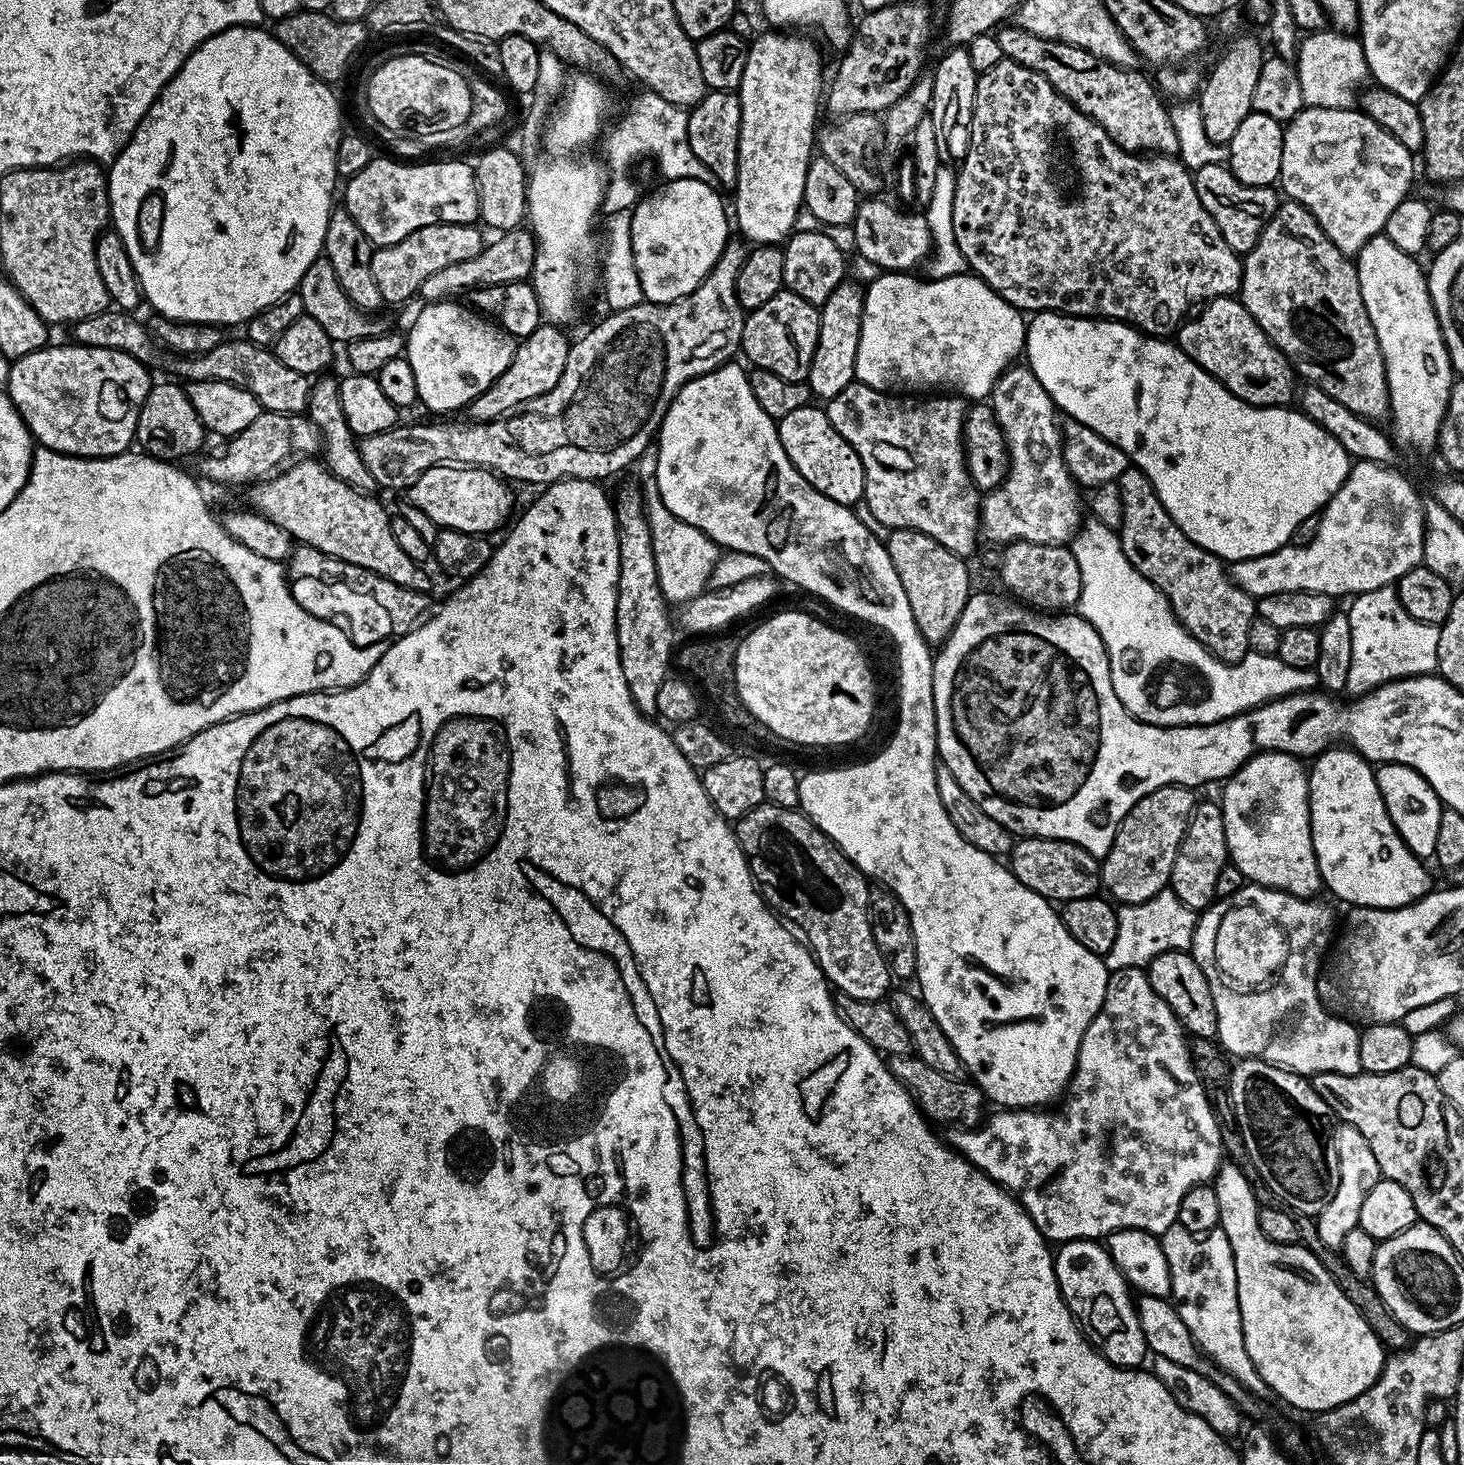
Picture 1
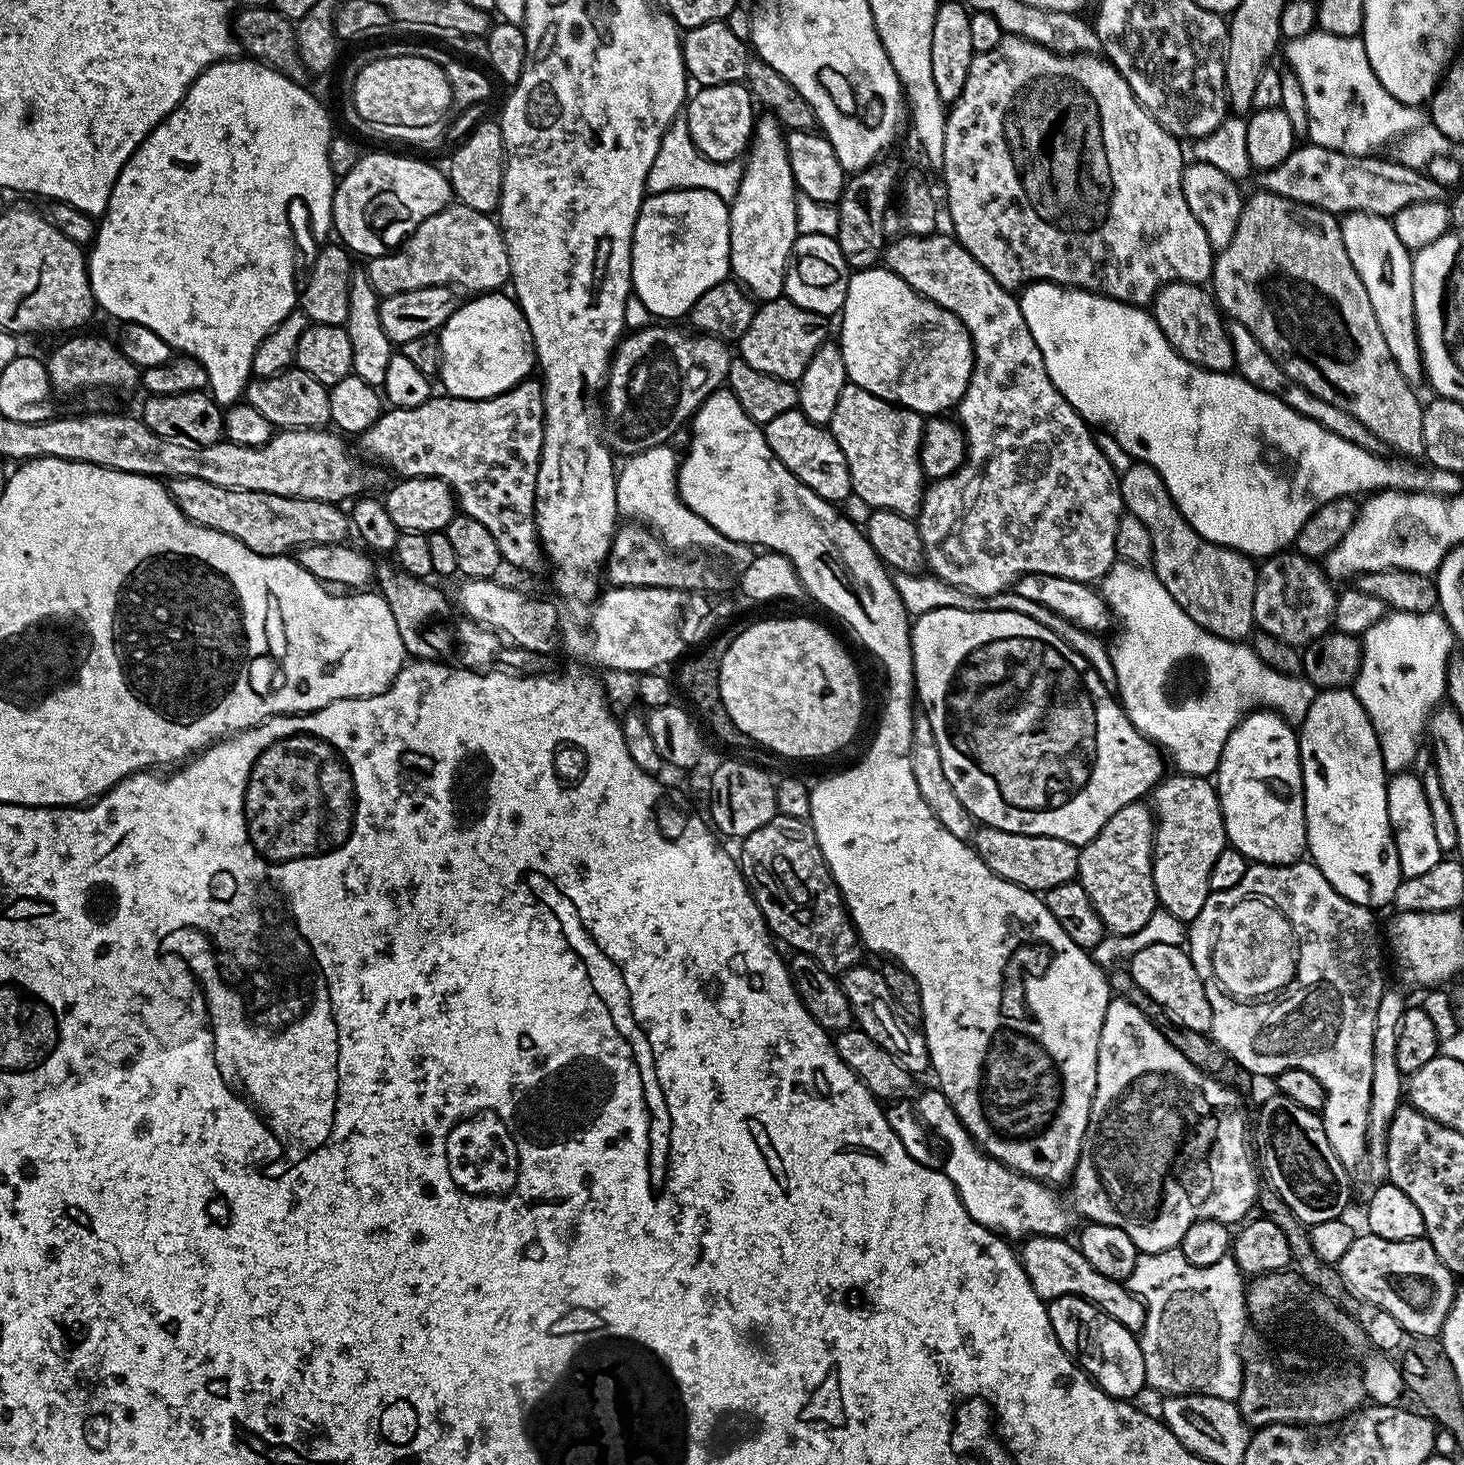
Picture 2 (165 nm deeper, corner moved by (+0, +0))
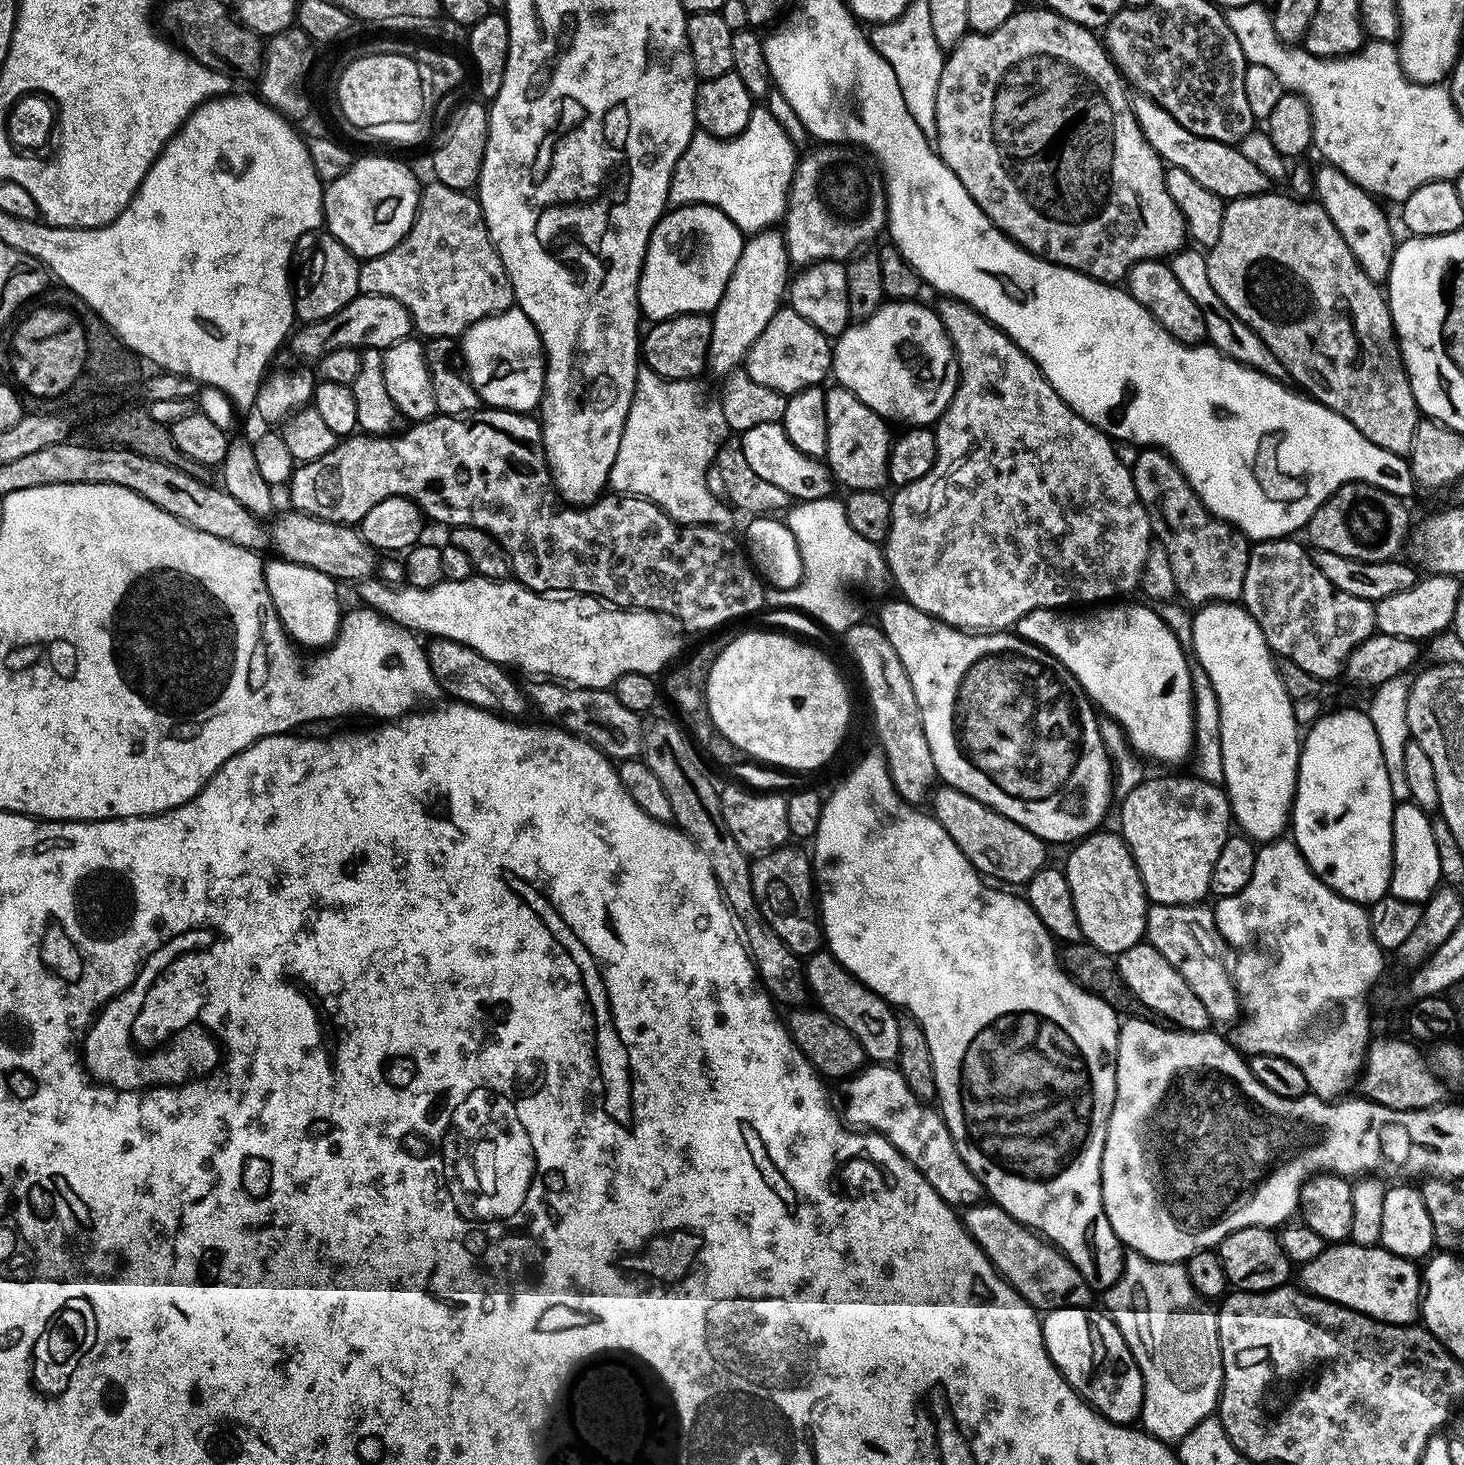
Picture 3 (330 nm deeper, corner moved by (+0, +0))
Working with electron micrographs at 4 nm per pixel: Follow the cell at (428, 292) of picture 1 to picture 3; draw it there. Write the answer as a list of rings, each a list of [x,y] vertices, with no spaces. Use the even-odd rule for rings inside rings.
[[[361,294],[353,298],[346,306],[342,306],[338,314],[330,314],[330,318],[325,320],[297,327],[291,333],[290,345],[292,344],[293,354],[300,359],[297,361],[318,362],[323,356],[330,354],[330,350],[342,350],[343,348],[383,350],[392,344],[409,339],[413,332],[412,319],[406,306],[402,306],[402,302],[389,296]]]

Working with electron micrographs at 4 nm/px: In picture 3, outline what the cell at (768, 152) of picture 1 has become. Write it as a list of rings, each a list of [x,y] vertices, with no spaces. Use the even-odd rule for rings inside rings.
[[[765,230],[745,239],[742,254],[734,266],[734,274],[730,274],[730,282],[726,282],[726,290],[710,318],[712,334],[707,367],[712,368],[718,376],[728,375],[743,363],[748,348],[782,306],[790,284],[788,268],[788,251],[779,231]]]

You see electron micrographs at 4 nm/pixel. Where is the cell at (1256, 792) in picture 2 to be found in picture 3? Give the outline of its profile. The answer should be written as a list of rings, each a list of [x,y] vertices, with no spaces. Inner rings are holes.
[[[1217,602],[1203,605],[1197,612],[1200,613],[1191,617],[1190,652],[1194,660],[1196,655],[1199,671],[1207,676],[1208,685],[1214,690],[1218,702],[1224,771],[1222,787],[1228,793],[1233,821],[1238,828],[1240,824],[1239,831],[1253,842],[1281,839],[1290,828],[1292,802],[1296,799],[1296,775],[1300,769],[1302,728],[1296,718],[1294,701],[1286,694],[1286,686],[1282,686],[1282,678],[1276,669],[1274,653],[1247,608],[1236,602]]]

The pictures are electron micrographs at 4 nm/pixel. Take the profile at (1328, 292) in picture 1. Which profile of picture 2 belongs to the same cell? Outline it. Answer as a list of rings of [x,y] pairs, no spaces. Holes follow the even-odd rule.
[[[1256,190],[1253,196],[1249,195],[1244,202],[1244,209],[1238,218],[1238,230],[1234,230],[1234,238],[1230,238],[1230,246],[1219,249],[1215,253],[1212,261],[1212,279],[1210,281],[1210,291],[1223,315],[1225,317],[1237,320],[1242,326],[1246,326],[1246,330],[1250,330],[1250,334],[1254,334],[1254,338],[1258,338],[1258,342],[1262,346],[1262,350],[1266,350],[1266,354],[1270,358],[1274,358],[1274,362],[1278,362],[1278,366],[1282,366],[1282,370],[1286,370],[1286,374],[1296,384],[1301,384],[1306,390],[1310,390],[1318,398],[1326,398],[1326,402],[1338,406],[1338,410],[1346,410],[1346,414],[1354,414],[1354,418],[1358,418],[1358,422],[1362,422],[1362,426],[1366,426],[1366,430],[1370,430],[1370,434],[1374,434],[1389,449],[1393,448],[1393,453],[1399,454],[1404,458],[1420,458],[1424,456],[1424,443],[1422,442],[1422,418],[1424,417],[1424,404],[1422,400],[1416,397],[1417,389],[1409,384],[1406,378],[1402,378],[1402,370],[1398,370],[1398,366],[1394,362],[1394,358],[1390,355],[1390,349],[1386,346],[1386,338],[1382,338],[1382,329],[1378,327],[1378,318],[1374,318],[1374,306],[1370,306],[1370,294],[1366,294],[1366,286],[1362,286],[1362,278],[1358,274],[1358,270],[1354,270],[1354,262],[1350,262],[1350,254],[1346,254],[1346,242],[1342,242],[1342,230],[1340,229],[1340,220],[1333,213],[1324,212],[1320,208],[1314,206],[1306,206],[1302,202],[1294,202],[1290,198],[1282,198],[1273,192],[1265,192]]]

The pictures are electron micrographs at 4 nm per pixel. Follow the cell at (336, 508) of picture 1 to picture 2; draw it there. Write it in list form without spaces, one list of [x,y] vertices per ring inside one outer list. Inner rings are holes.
[[[391,563],[384,564],[375,569],[374,580],[378,585],[378,591],[383,596],[384,601],[392,607],[394,623],[398,625],[398,634],[402,634],[402,646],[409,657],[418,660],[438,660],[441,662],[449,659],[448,655],[454,652],[454,636],[448,632],[423,632],[427,624],[432,624],[436,620],[436,611],[444,604],[444,596],[435,588],[428,584],[427,579],[419,576],[408,576],[400,571],[399,567]]]

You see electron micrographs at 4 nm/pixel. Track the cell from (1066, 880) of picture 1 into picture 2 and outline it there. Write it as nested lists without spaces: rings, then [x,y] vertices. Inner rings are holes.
[[[980,826],[975,829],[970,843],[982,858],[982,862],[986,862],[986,866],[990,866],[994,874],[1001,876],[1006,882],[1014,882],[1022,886],[1027,892],[1043,894],[1054,890],[1054,886],[1062,886],[1062,882],[1076,880],[1080,875],[1080,848],[1070,842],[1062,842],[1062,838],[1035,836],[1034,834],[1010,834],[1010,830]]]

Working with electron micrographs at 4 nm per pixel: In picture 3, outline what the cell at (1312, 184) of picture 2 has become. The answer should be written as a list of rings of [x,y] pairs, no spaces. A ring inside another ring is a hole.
[[[1136,94],[1131,97],[1132,113],[1150,146],[1165,165],[1186,170],[1198,186],[1206,186],[1214,194],[1218,194],[1225,202],[1237,200],[1243,196],[1261,196],[1269,191],[1270,181],[1262,170],[1258,170],[1254,163],[1240,152],[1239,147],[1231,144],[1223,144],[1210,138],[1202,138],[1190,134],[1186,126],[1174,122],[1172,115],[1162,106],[1158,106],[1150,97],[1143,94]]]

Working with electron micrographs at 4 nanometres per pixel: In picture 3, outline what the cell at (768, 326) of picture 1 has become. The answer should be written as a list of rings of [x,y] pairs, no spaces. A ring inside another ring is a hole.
[[[781,306],[748,348],[742,368],[750,374],[750,378],[754,378],[754,382],[770,386],[770,390],[785,394],[801,392],[823,385],[823,380],[829,379],[832,349],[829,337],[824,336],[818,326],[806,322],[806,318],[802,318],[802,314],[795,312],[791,306]]]

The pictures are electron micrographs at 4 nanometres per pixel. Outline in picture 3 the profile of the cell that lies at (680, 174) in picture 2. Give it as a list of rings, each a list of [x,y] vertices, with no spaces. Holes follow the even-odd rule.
[[[767,106],[753,107],[750,114],[750,122],[746,122],[746,130],[742,130],[737,136],[731,136],[728,140],[723,140],[717,136],[711,136],[709,132],[695,131],[690,138],[690,142],[686,146],[686,150],[682,154],[682,158],[678,158],[678,162],[674,166],[674,174],[670,182],[670,190],[668,191],[668,204],[672,208],[682,208],[685,204],[709,204],[718,210],[722,210],[722,214],[726,214],[726,218],[730,218],[730,222],[734,222],[734,226],[738,226],[740,231],[745,234],[755,234],[771,229],[775,222],[783,221],[784,213],[788,210],[788,191],[792,185],[792,176],[796,172],[798,163],[798,148],[792,143],[792,139],[786,134],[786,130],[782,130],[782,126],[778,122],[778,118],[774,118],[774,114],[770,114]]]

